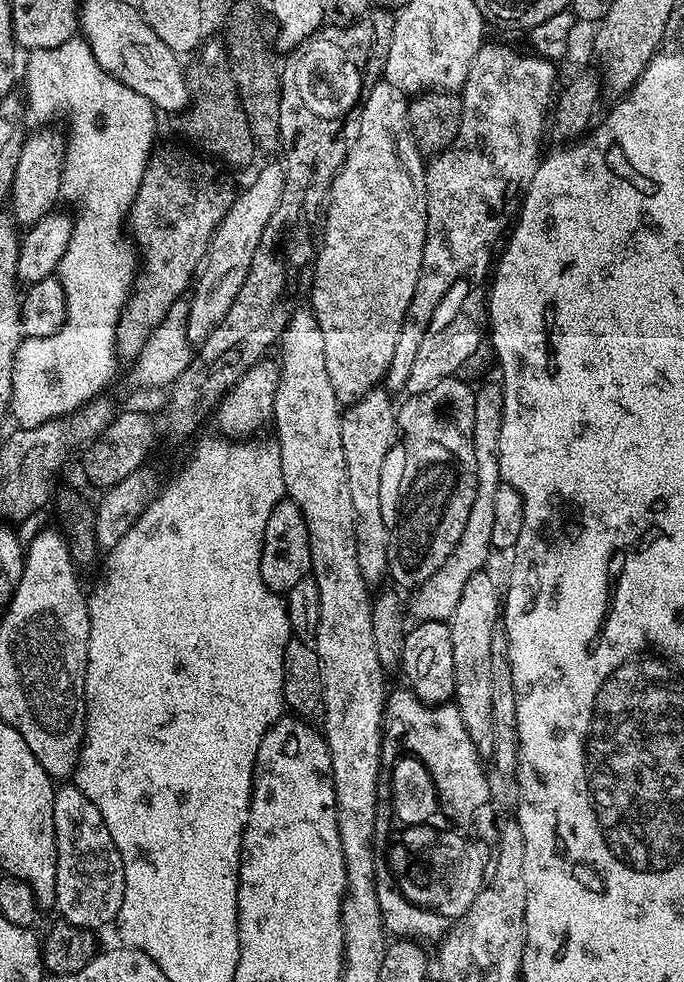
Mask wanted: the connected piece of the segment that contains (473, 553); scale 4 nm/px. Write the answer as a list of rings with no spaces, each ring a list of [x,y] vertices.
[[[484,384],[475,389],[476,401],[474,402],[474,452],[478,458],[478,490],[474,506],[470,510],[470,518],[466,520],[466,530],[462,532],[462,538],[454,550],[454,554],[441,566],[426,583],[415,589],[416,596],[410,600],[410,612],[416,615],[417,621],[443,620],[451,621],[454,614],[454,606],[458,606],[458,598],[462,596],[462,586],[470,580],[470,574],[481,571],[488,560],[488,555],[494,552],[492,546],[492,527],[494,526],[494,494],[502,483],[500,479],[500,467],[496,457],[496,447],[500,437],[502,424],[502,402],[504,393],[501,385]]]

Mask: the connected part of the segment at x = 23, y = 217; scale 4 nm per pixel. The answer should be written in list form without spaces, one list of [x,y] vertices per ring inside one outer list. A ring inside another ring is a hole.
[[[40,126],[36,133],[29,135],[22,146],[22,158],[18,158],[18,170],[14,170],[14,182],[10,193],[11,213],[17,225],[31,226],[36,224],[47,212],[53,211],[57,207],[56,199],[64,188],[64,153],[66,151],[66,136],[63,131],[52,128],[56,126]]]

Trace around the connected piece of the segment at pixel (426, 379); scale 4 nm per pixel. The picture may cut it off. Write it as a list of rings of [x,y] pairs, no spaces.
[[[483,291],[472,292],[464,300],[464,312],[460,312],[445,328],[429,331],[428,336],[418,349],[414,366],[410,369],[410,378],[406,389],[408,396],[417,396],[426,390],[434,390],[438,382],[455,377],[468,363],[475,351],[482,348],[480,343],[480,324],[486,320],[486,296]]]

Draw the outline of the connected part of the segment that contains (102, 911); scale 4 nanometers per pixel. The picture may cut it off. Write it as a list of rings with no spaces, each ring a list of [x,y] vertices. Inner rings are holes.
[[[74,784],[61,785],[56,791],[54,802],[56,872],[55,872],[55,911],[65,923],[79,928],[97,930],[103,924],[111,925],[120,913],[124,897],[124,867],[106,830],[106,822],[86,798],[83,791]]]

